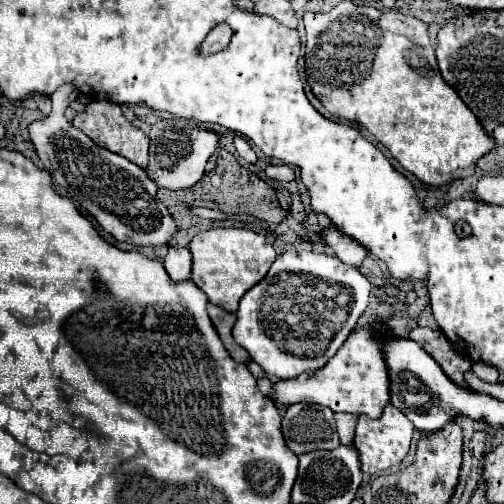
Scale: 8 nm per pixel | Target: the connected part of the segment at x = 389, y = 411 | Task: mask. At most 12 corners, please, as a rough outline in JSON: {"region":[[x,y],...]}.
{"region":[[393,405],[357,419],[363,473],[395,467],[409,453],[413,423]]}

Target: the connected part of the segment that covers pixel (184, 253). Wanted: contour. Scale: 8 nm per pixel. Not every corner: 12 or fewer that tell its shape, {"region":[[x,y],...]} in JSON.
{"region":[[169,247],[165,269],[173,281],[191,279],[191,253]]}

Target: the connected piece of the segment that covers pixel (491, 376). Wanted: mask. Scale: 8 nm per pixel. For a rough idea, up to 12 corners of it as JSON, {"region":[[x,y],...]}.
{"region":[[473,363],[473,371],[487,383],[497,383],[497,369],[487,363]]}

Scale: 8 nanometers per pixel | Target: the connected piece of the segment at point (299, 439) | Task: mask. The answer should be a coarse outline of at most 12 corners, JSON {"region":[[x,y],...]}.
{"region":[[289,405],[283,435],[295,455],[339,445],[333,411]]}

